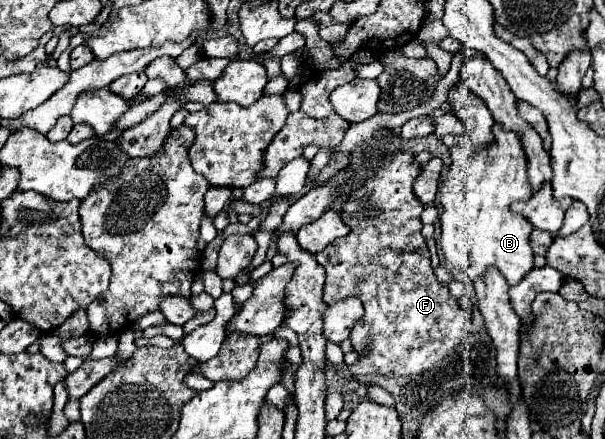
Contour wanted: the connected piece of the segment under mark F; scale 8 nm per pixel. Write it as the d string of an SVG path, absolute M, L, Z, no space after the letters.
M398 152L388 160L382 160L374 174L366 180L364 186L350 190L346 204L342 206L342 220L350 226L350 234L334 240L322 252L316 254L316 260L326 270L324 284L324 302L344 300L358 296L364 304L364 316L354 326L350 342L356 352L362 352L366 342L370 342L370 352L360 362L350 366L352 374L384 374L384 376L416 376L438 366L468 334L470 316L464 312L456 298L450 296L448 288L436 282L434 270L430 266L430 252L426 240L422 238L420 214L424 204L414 194L414 180L420 174L420 166L414 162L414 156L408 152Z

